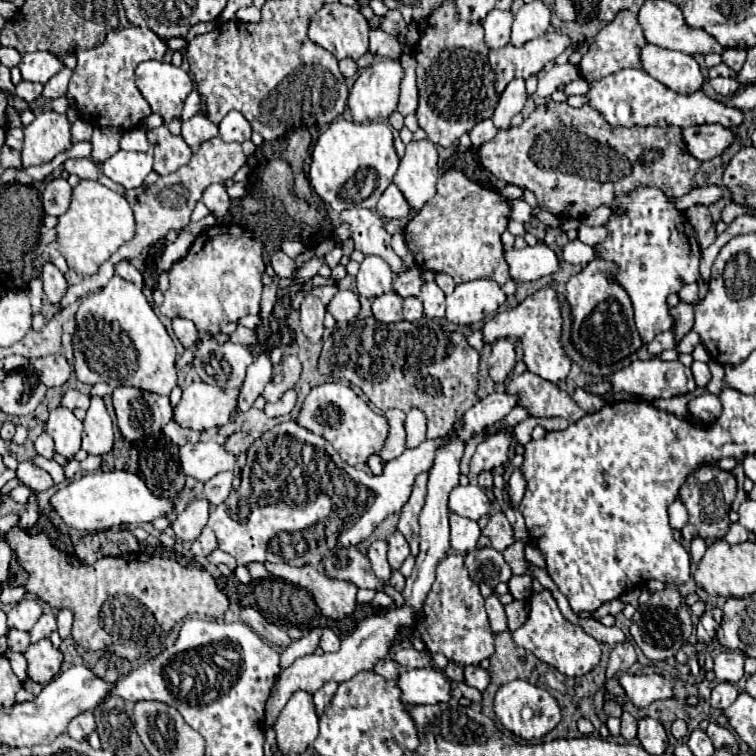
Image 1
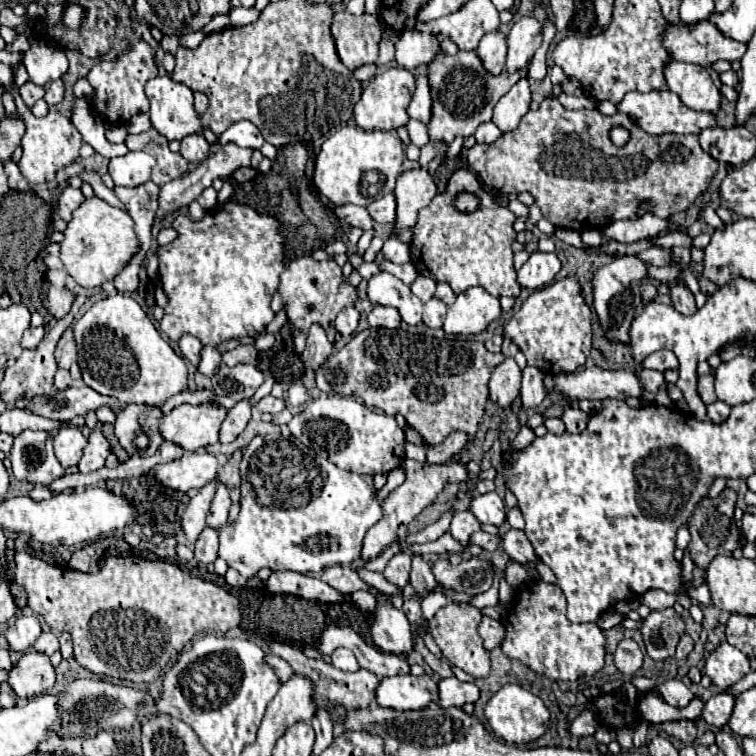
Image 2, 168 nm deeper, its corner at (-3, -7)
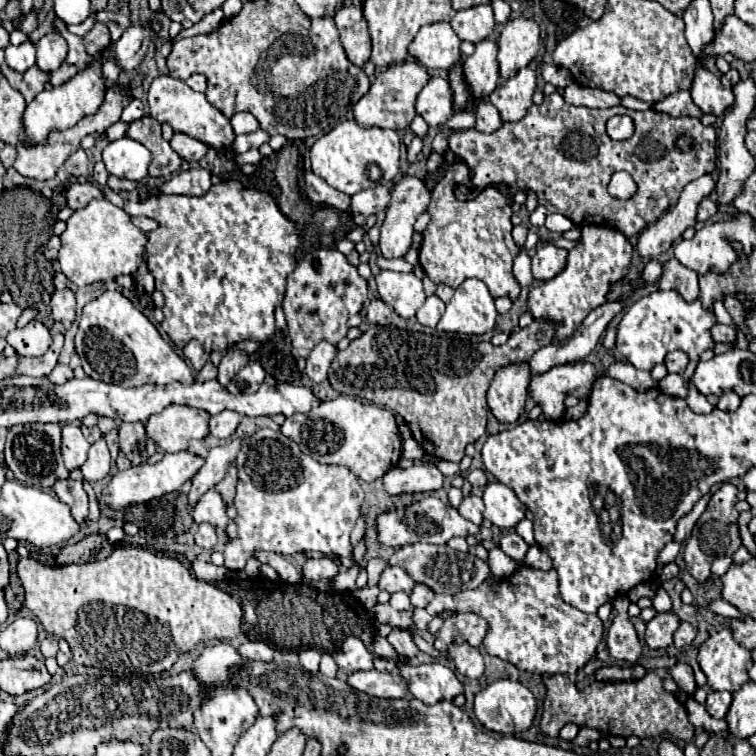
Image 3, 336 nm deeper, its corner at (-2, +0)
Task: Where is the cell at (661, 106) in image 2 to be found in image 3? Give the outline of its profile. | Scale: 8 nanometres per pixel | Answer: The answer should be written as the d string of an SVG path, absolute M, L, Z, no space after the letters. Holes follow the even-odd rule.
M676 91L662 101L652 103L652 109L658 113L668 113L672 117L696 117L700 119L704 113L692 103L692 97L688 91Z

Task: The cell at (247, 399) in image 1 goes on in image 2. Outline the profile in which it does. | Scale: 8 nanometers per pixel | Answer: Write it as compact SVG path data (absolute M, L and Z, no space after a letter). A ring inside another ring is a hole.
M247 400L237 402L237 404L229 410L227 418L225 418L223 424L221 424L219 442L233 442L233 440L245 430L249 418L251 418L251 404L249 404Z

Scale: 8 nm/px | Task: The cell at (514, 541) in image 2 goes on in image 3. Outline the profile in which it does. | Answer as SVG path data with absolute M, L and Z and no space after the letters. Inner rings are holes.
M508 531L508 533L502 535L502 539L500 539L500 549L502 549L506 555L510 555L512 559L516 559L516 561L524 561L524 555L526 555L528 547L530 547L530 545L528 545L516 531Z

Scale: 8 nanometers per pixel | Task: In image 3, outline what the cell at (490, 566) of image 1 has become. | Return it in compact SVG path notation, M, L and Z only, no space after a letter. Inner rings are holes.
M424 543L406 545L398 553L394 553L388 559L388 563L404 567L414 581L432 587L434 593L456 593L462 589L476 589L490 577L490 567L484 561L480 561L472 553L452 551L448 545L424 545Z

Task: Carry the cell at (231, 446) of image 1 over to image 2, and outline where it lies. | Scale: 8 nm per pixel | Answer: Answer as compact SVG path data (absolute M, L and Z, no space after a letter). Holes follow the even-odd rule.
M237 450L237 452L229 458L227 466L225 466L223 472L219 474L219 482L225 484L229 490L231 490L231 488L239 488L239 462L241 462L241 450Z

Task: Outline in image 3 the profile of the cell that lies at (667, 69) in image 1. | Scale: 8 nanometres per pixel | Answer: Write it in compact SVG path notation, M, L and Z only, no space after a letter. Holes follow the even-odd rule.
M696 67L690 95L692 101L702 109L702 113L712 113L712 115L722 115L734 103L732 91L724 89L720 77L704 67Z

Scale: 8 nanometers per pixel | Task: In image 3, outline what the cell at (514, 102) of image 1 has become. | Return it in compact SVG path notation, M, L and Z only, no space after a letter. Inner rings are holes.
M526 67L520 69L516 77L498 85L488 101L500 111L502 121L520 121L528 107L532 105L532 95L536 89L536 71Z

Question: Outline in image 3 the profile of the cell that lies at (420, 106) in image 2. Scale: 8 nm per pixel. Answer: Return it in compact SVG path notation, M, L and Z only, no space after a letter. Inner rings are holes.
M430 77L430 81L416 99L416 113L424 117L424 121L430 127L442 127L454 115L450 97L452 95L448 87L448 79Z

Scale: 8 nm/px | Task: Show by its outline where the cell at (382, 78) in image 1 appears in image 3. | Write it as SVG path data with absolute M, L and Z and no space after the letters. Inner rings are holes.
M406 59L390 65L386 71L376 75L376 81L370 85L370 91L354 105L354 119L360 127L386 127L386 129L408 129L416 117L414 103L416 95L428 83L426 69L414 59Z

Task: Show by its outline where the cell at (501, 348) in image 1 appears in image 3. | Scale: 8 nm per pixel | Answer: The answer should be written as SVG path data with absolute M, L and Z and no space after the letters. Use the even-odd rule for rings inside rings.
M510 363L496 371L488 389L488 407L500 423L516 423L524 411L528 385L530 375L526 363Z

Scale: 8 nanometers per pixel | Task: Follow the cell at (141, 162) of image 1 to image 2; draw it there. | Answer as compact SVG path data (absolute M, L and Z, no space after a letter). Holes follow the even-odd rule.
M127 152L109 160L109 176L117 186L141 186L149 180L151 168L155 166L153 156L145 152Z

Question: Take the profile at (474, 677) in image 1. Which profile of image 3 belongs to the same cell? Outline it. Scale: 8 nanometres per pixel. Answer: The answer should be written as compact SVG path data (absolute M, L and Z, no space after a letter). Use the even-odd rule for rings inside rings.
M400 663L400 673L408 679L410 695L428 705L442 699L454 699L456 695L464 693L462 681L450 667L442 663L428 663L418 667Z

